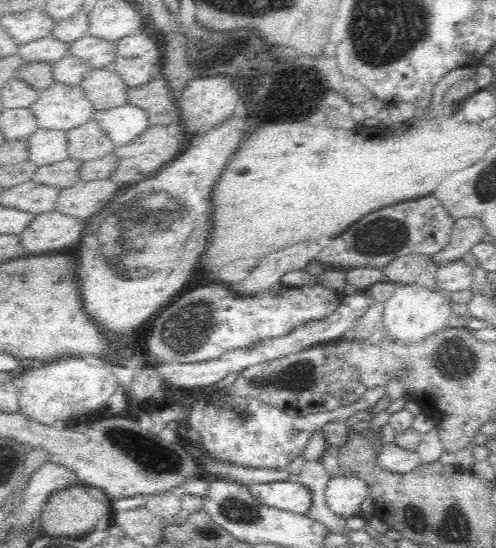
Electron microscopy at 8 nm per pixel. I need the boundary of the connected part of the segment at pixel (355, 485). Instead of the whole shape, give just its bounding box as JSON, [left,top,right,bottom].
[325,474,368,519]

